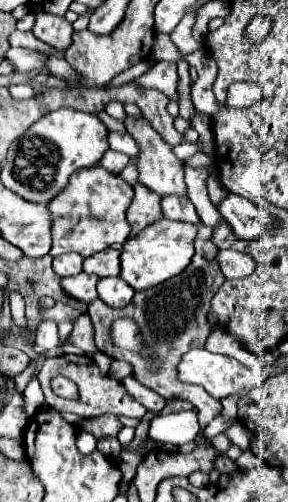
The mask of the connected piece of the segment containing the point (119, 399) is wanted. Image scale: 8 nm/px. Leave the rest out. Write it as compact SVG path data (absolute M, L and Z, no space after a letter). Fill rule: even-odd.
M62 355L62 357L52 357L52 359L46 359L40 373L38 373L38 379L40 379L40 385L42 385L42 391L44 391L44 397L46 397L46 403L58 411L68 411L68 413L76 413L80 417L100 417L100 415L106 415L106 413L112 413L112 415L124 415L124 417L138 417L142 419L146 415L146 409L136 403L124 389L124 385L108 375L102 375L98 365L94 363L94 359L86 357L86 355ZM56 375L64 375L68 379L72 379L76 385L78 385L78 393L80 393L80 399L78 401L70 401L70 399L64 399L64 397L58 397L54 395L52 387L50 387L50 381L52 377Z

